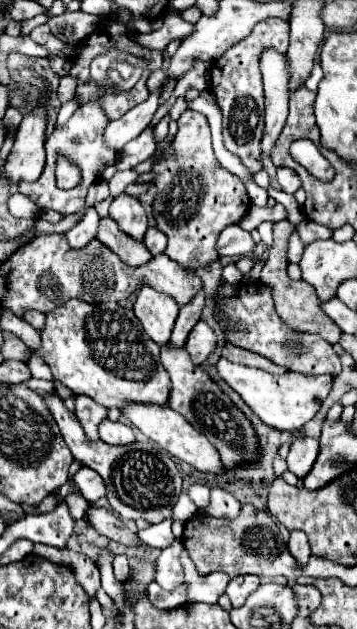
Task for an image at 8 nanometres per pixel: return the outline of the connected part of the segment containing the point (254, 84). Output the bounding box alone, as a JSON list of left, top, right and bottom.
[211,19,289,171]

